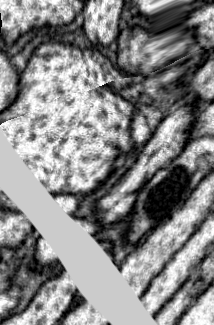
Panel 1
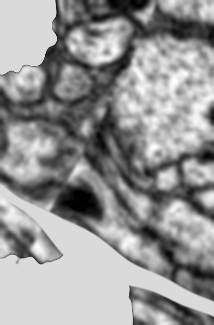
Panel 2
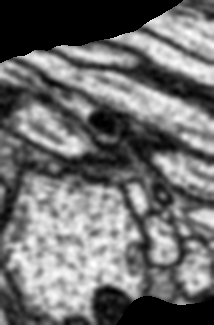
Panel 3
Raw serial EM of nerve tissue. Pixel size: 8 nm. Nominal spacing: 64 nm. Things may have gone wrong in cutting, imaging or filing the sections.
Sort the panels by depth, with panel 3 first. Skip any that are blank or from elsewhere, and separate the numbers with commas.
3, 1, 2

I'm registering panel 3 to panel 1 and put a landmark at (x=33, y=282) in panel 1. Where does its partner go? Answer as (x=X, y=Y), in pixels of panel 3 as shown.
(x=200, y=208)

